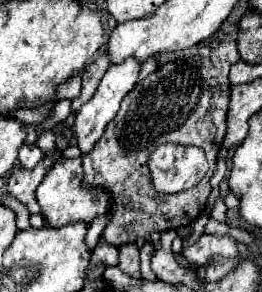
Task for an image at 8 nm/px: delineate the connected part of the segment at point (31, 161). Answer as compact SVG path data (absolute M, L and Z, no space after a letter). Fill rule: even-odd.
M21 145L19 149L19 167L29 167L29 169L35 169L41 161L43 161L45 153L37 147L37 145Z

